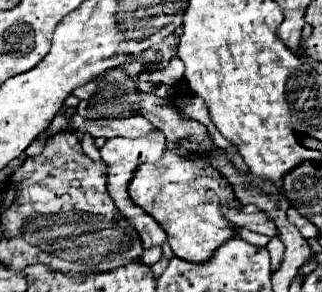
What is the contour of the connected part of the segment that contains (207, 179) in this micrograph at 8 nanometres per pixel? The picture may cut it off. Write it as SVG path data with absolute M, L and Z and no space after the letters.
M166 149L156 165L146 163L134 173L128 191L132 201L136 201L136 205L140 205L150 217L160 223L160 227L168 235L172 253L184 261L206 263L222 243L238 235L236 225L224 219L224 215L220 213L220 203L234 209L240 209L242 205L236 199L230 183L220 177L220 173L212 169L206 159L186 159Z

